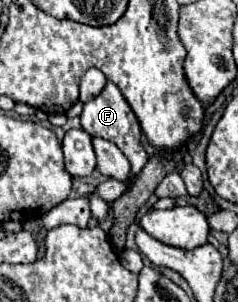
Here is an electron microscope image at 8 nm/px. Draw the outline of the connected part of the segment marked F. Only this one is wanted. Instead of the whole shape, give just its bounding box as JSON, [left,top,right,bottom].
[81,81,149,175]

